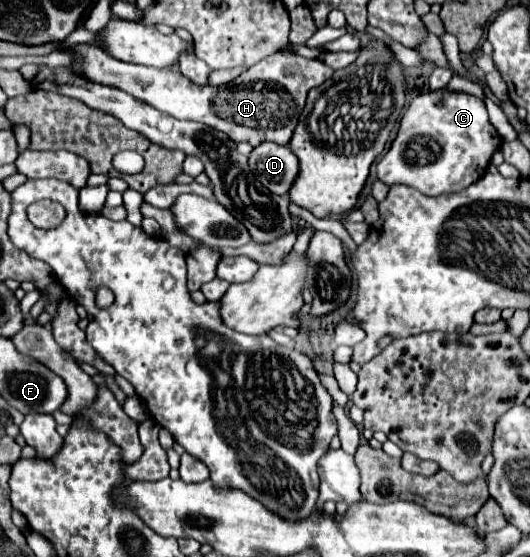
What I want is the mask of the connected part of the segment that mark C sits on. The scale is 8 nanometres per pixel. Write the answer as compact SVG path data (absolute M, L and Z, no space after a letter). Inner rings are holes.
M448 89L426 91L408 105L396 139L378 161L376 173L386 185L402 183L424 195L454 193L466 189L486 173L500 145L502 137L490 123L488 109L480 97ZM432 143L438 143L440 151Z

